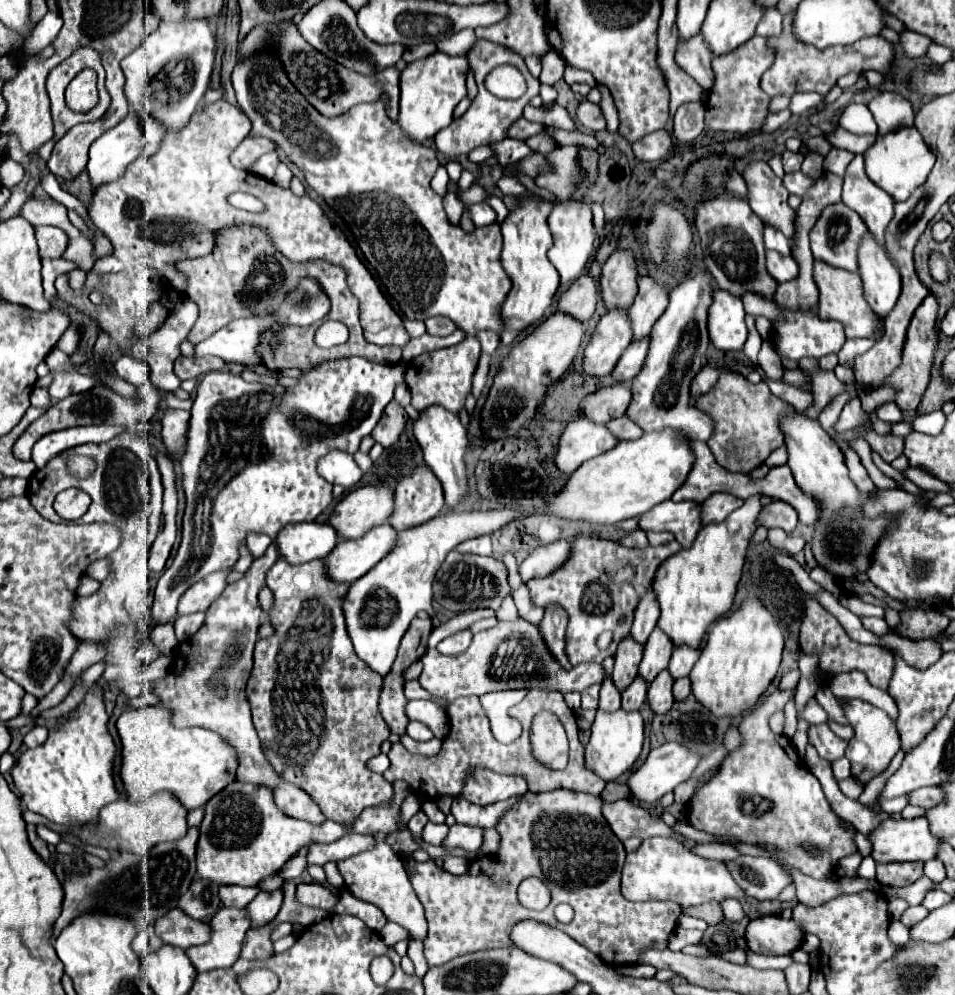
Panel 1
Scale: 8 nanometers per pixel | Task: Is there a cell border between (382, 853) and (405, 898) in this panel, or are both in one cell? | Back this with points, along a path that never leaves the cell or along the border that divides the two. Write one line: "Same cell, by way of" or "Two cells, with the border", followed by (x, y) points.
Same cell, by way of (394, 878)

